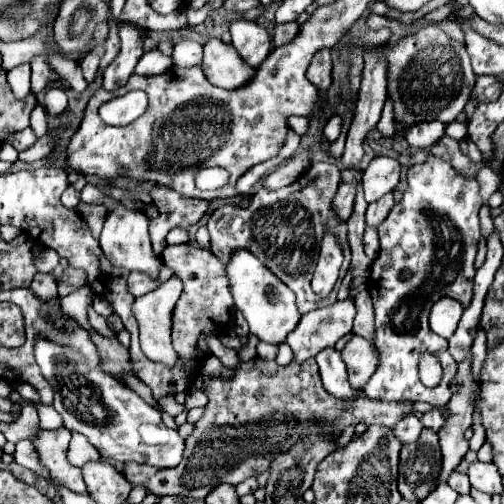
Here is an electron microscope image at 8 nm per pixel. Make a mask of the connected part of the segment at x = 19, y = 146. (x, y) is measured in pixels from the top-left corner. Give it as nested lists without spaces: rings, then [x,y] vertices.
[[[23,129],[21,133],[13,133],[13,137],[9,137],[9,143],[17,149],[17,151],[23,151],[27,147],[31,147],[35,143],[35,135],[31,129]]]

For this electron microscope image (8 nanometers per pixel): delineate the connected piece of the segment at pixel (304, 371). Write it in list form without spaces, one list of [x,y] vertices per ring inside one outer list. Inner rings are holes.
[[[255,357],[243,363],[231,381],[205,381],[209,405],[203,413],[211,415],[203,415],[195,423],[195,431],[185,441],[185,457],[181,465],[173,469],[153,469],[149,465],[129,461],[121,473],[133,487],[141,485],[147,493],[157,497],[185,495],[191,499],[205,499],[221,483],[239,485],[249,477],[265,473],[273,457],[289,451],[311,421],[323,421],[323,425],[337,429],[359,423],[377,423],[391,429],[401,419],[401,413],[413,411],[413,403],[377,403],[367,397],[357,399],[351,407],[345,407],[341,401],[333,401],[321,385],[315,359],[307,359],[305,363],[291,361],[289,365],[279,367],[275,361]]]

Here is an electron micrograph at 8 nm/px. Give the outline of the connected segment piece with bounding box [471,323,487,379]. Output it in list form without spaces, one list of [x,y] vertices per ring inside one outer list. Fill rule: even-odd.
[[[477,323],[477,335],[475,335],[471,353],[473,353],[473,373],[475,373],[475,379],[479,379],[479,369],[487,355],[487,339],[485,339],[485,331],[481,329],[481,323]]]

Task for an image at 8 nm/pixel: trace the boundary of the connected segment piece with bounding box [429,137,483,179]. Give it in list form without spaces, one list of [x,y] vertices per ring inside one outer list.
[[[443,137],[437,145],[433,145],[429,149],[429,155],[451,163],[455,169],[461,169],[461,173],[465,173],[469,179],[475,179],[477,169],[483,167],[483,163],[471,163],[471,159],[461,153],[459,141],[455,141],[451,137]]]

